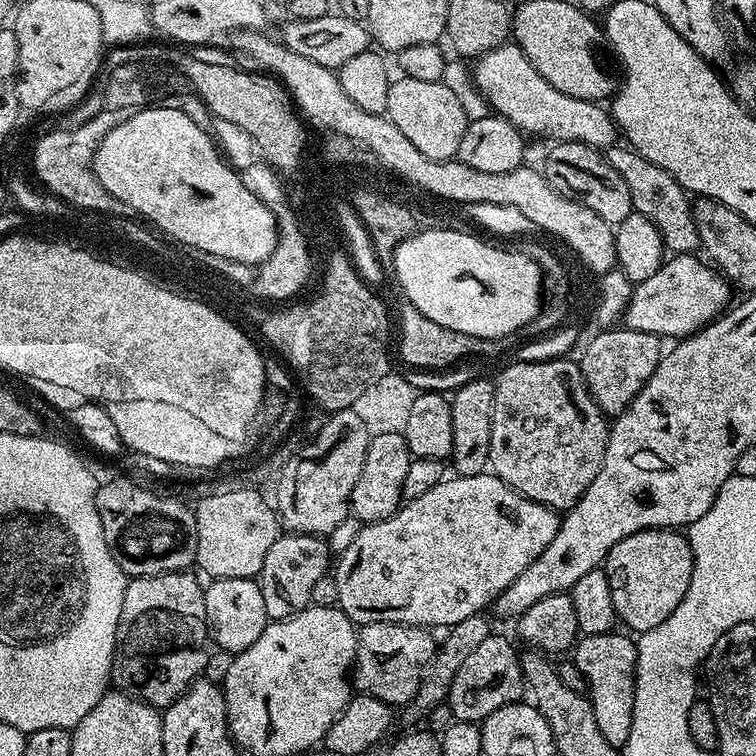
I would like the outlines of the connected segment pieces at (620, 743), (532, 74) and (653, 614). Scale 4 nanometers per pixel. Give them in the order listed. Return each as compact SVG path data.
M620 630L606 634L590 634L580 636L570 652L571 663L584 676L586 695L594 706L594 718L598 721L598 730L610 746L623 750L630 738L630 730L634 726L634 690L636 689L636 640L631 635L623 636Z
M515 42L499 44L484 56L479 57L474 65L474 79L477 91L488 101L488 107L495 115L503 116L521 133L532 136L549 136L552 142L578 142L597 150L607 150L617 143L618 129L612 119L611 111L603 103L582 98L570 98L570 94L562 94L562 90L554 90L534 66L530 66L530 58Z
M675 529L638 531L615 543L602 567L610 584L617 619L636 634L664 622L689 588L693 558L687 537Z

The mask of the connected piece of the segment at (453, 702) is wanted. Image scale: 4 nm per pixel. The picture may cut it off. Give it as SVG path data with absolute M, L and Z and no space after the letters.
M489 634L478 642L474 654L458 666L458 674L454 674L454 682L448 691L446 708L457 720L479 722L485 720L494 710L504 704L514 704L526 692L526 681L520 671L520 658L517 649L512 649L500 636Z

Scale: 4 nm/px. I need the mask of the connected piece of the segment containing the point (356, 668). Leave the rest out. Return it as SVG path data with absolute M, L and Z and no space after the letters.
M370 622L359 625L356 633L356 658L350 673L355 691L393 706L411 704L424 683L424 673L438 647L431 635L433 633L427 627L415 624Z

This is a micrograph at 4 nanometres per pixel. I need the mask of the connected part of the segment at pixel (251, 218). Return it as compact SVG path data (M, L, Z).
M149 106L141 110L141 112L133 112L128 121L122 122L118 126L114 126L112 130L104 138L92 156L92 172L96 176L96 180L105 187L111 195L116 199L120 199L126 204L137 217L143 218L149 225L157 224L159 231L164 236L172 236L178 243L186 246L196 247L198 250L207 252L207 254L217 255L218 258L232 259L234 262L242 262L251 266L259 266L265 260L271 257L272 252L276 248L277 226L275 214L267 208L262 202L246 190L243 185L241 173L228 162L222 155L221 149L218 147L217 141L213 139L207 131L203 132L182 109L177 106Z

